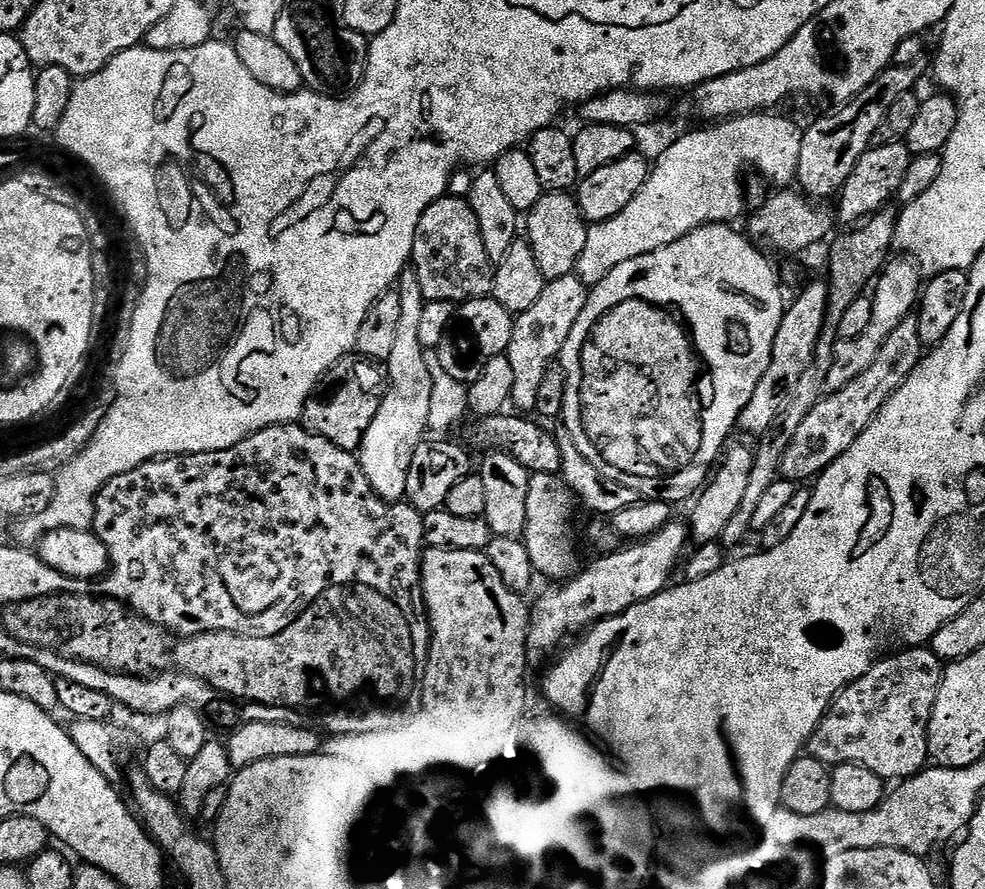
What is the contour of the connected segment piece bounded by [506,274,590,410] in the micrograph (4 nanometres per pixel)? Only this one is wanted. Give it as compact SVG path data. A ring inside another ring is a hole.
M575 274L566 278L554 278L545 283L538 302L534 302L530 310L515 317L514 334L510 334L510 346L506 355L514 374L511 403L520 407L517 409L535 409L542 374L546 374L546 370L564 349L566 338L570 338L570 330L574 330L574 322L578 322L578 314L586 306L589 291L589 285L581 282Z

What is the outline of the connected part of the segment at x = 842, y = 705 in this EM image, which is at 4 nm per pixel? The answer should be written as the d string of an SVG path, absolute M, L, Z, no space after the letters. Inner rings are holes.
M921 646L919 648L905 648L897 651L895 654L885 655L883 658L873 664L870 671L862 674L862 678L858 678L850 686L846 686L836 695L832 705L829 706L828 712L822 718L822 722L816 727L816 733L812 735L806 749L807 755L823 760L829 766L838 764L864 764L866 770L874 770L874 774L878 774L886 782L899 782L907 780L910 776L915 776L917 772L923 772L929 763L928 755L928 727L930 726L930 714L934 710L934 702L938 698L938 686L944 677L945 665L935 656L931 647Z

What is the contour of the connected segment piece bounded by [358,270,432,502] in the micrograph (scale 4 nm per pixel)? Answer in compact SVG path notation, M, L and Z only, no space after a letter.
M405 270L398 281L402 298L402 319L398 325L398 339L386 362L386 391L370 430L362 438L358 459L370 486L383 500L400 502L406 494L406 470L410 470L410 458L429 431L430 390L432 380L426 368L425 349L418 342L418 325L422 323L422 310L426 303L422 286L418 286L415 271Z

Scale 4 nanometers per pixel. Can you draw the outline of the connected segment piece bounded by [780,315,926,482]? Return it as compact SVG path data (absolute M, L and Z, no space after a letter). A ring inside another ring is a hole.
M915 315L907 316L900 325L894 329L894 334L886 338L874 366L854 382L842 386L842 390L828 392L823 400L806 414L802 426L798 426L798 434L794 434L794 442L786 450L780 463L780 476L793 482L808 482L820 475L835 462L840 455L870 426L870 422L882 410L882 406L906 382L906 378L920 364L926 349L918 338L918 322ZM809 479L809 480L808 480ZM808 480L808 481L804 481Z

